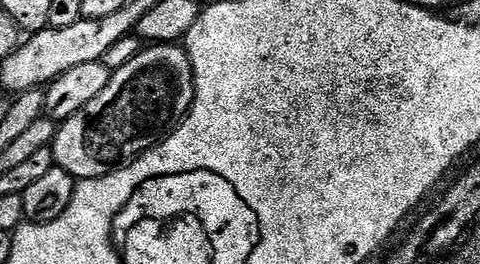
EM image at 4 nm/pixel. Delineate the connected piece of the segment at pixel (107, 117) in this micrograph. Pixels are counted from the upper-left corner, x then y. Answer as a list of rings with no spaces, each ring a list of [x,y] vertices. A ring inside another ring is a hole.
[[[178,43],[144,47],[137,54],[137,58],[133,58],[133,62],[125,62],[125,66],[112,71],[109,86],[105,86],[105,90],[101,90],[101,94],[97,94],[93,102],[89,102],[80,112],[58,125],[55,142],[50,147],[55,165],[78,181],[107,176],[124,164],[131,163],[141,153],[162,144],[163,139],[190,112],[194,97],[193,66],[187,57],[186,47]]]

